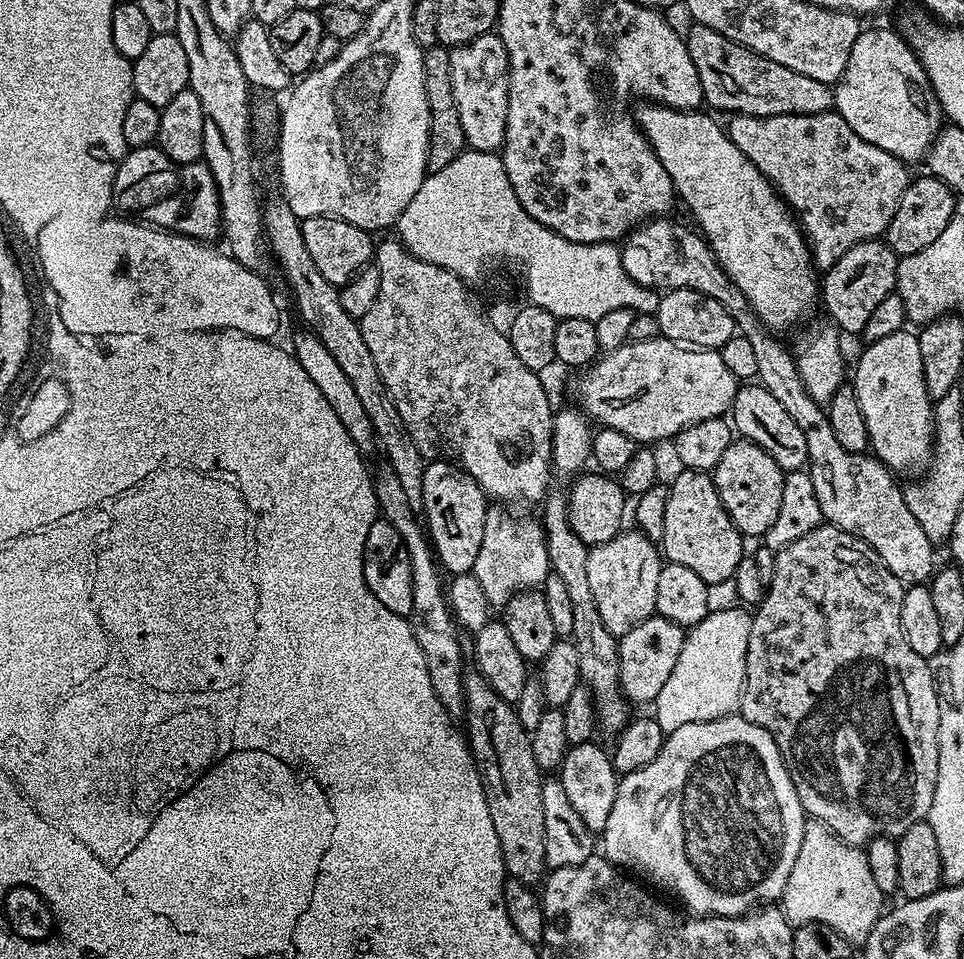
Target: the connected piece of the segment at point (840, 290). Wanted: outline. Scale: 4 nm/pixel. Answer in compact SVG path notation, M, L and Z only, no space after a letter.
M883 239L858 242L858 246L850 246L834 266L827 269L822 276L822 308L828 311L827 319L841 333L863 333L866 321L882 298L893 295L896 291L897 254Z

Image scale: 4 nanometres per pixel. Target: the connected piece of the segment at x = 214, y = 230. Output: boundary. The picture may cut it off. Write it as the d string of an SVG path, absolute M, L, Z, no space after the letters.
M153 146L151 148L134 148L131 149L121 160L120 165L116 168L116 177L112 183L112 203L118 209L121 208L121 213L127 214L129 217L135 218L137 221L145 224L150 224L154 228L165 228L168 232L177 232L183 236L189 236L195 240L202 240L205 242L212 242L221 235L222 225L220 223L220 199L218 198L218 190L216 189L216 183L214 178L210 174L208 165L203 162L197 162L195 164L175 164L175 162L166 155L166 153L160 151L159 147Z

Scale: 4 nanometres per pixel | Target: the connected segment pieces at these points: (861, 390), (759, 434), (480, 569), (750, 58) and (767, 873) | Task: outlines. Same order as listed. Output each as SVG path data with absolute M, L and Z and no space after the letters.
M901 330L868 344L856 364L856 373L850 376L858 407L866 420L871 455L900 478L916 478L928 471L934 443L934 401L928 396L926 378L922 378L920 338L915 331L908 331Z
M744 382L737 387L730 409L730 423L743 439L762 446L785 474L799 472L807 465L806 434L798 430L798 422L790 418L789 412L778 403L778 398L758 382Z
M499 506L489 507L486 514L486 522L482 530L482 547L478 550L478 558L474 558L471 573L478 578L478 586L482 586L482 594L486 594L489 609L503 610L510 602L510 598L514 598L514 594L539 589L544 579L550 574L548 542L544 534L543 523L524 523L528 522L513 518Z
M693 23L691 27L686 32L686 43L709 109L741 116L806 116L822 114L833 107L834 92L829 85L806 78L806 74L798 74L790 66L770 62L770 58L736 44L718 30L710 30L710 26Z
M729 714L710 722L690 722L690 726L682 726L679 730L667 733L662 750L658 750L658 758L654 758L654 762L646 762L642 770L625 772L620 776L618 794L614 794L614 806L602 834L602 855L617 868L635 874L653 889L665 888L666 891L673 892L685 904L683 907L689 913L697 916L742 916L745 912L771 905L783 897L786 878L790 878L794 858L798 858L798 850L802 846L805 823L806 813L798 798L798 790L794 790L794 782L782 762L782 754L774 738L770 738L770 734L762 730L762 726L754 726L754 722L739 714Z

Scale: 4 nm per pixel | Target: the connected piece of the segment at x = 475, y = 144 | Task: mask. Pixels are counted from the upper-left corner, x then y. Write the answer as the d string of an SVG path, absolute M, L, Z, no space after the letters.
M495 31L482 34L450 51L450 86L454 86L454 102L462 121L462 134L473 152L499 153L506 138L506 102L508 101L508 55L502 38Z

